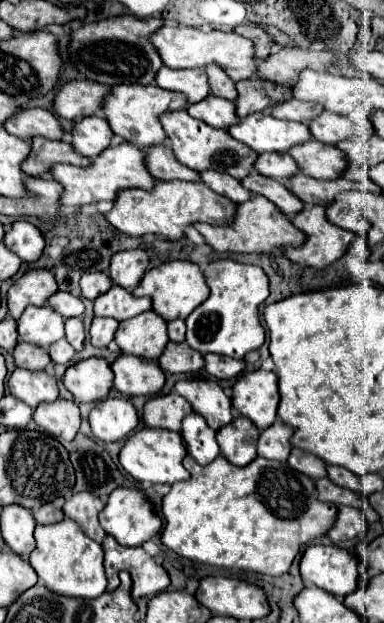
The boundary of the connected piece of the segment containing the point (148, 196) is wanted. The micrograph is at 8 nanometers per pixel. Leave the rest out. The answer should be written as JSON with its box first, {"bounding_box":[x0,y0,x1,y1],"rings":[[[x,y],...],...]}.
{"bounding_box":[105,181,235,239],"rings":[[[155,181],[153,189],[123,189],[117,193],[113,209],[105,213],[105,219],[125,235],[141,237],[155,233],[163,239],[181,239],[183,229],[191,223],[205,221],[211,225],[227,225],[233,221],[235,203],[217,195],[201,181]]]}

